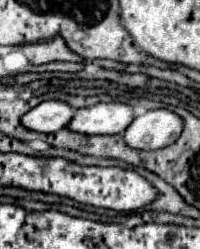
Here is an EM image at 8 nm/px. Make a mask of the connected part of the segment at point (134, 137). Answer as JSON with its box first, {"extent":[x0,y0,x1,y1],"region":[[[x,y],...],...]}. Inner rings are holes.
{"extent":[123,110,181,150],"region":[[[147,110],[123,132],[125,142],[137,150],[157,150],[173,144],[181,134],[181,116],[171,110]]]}

